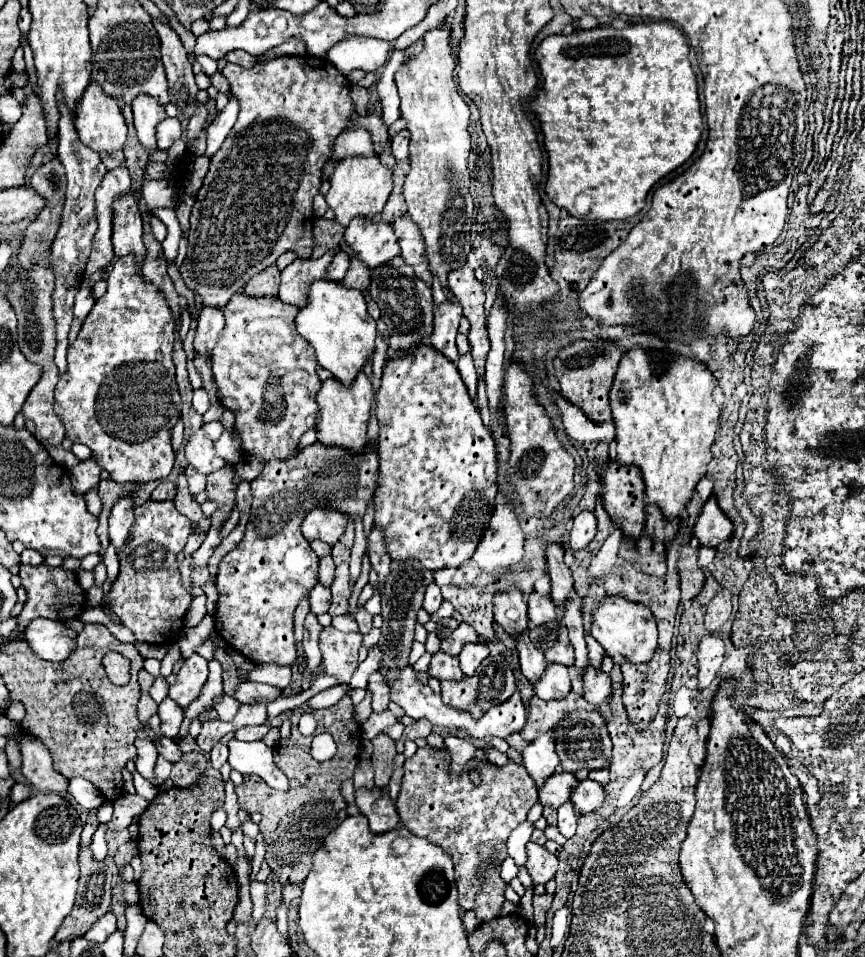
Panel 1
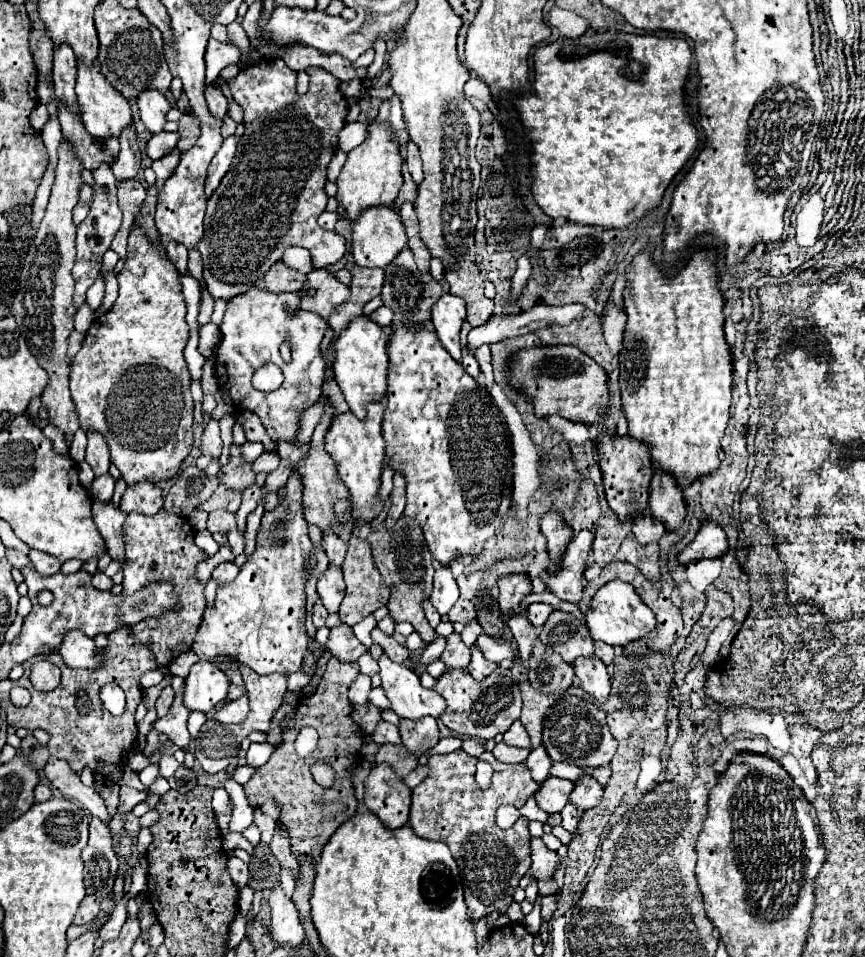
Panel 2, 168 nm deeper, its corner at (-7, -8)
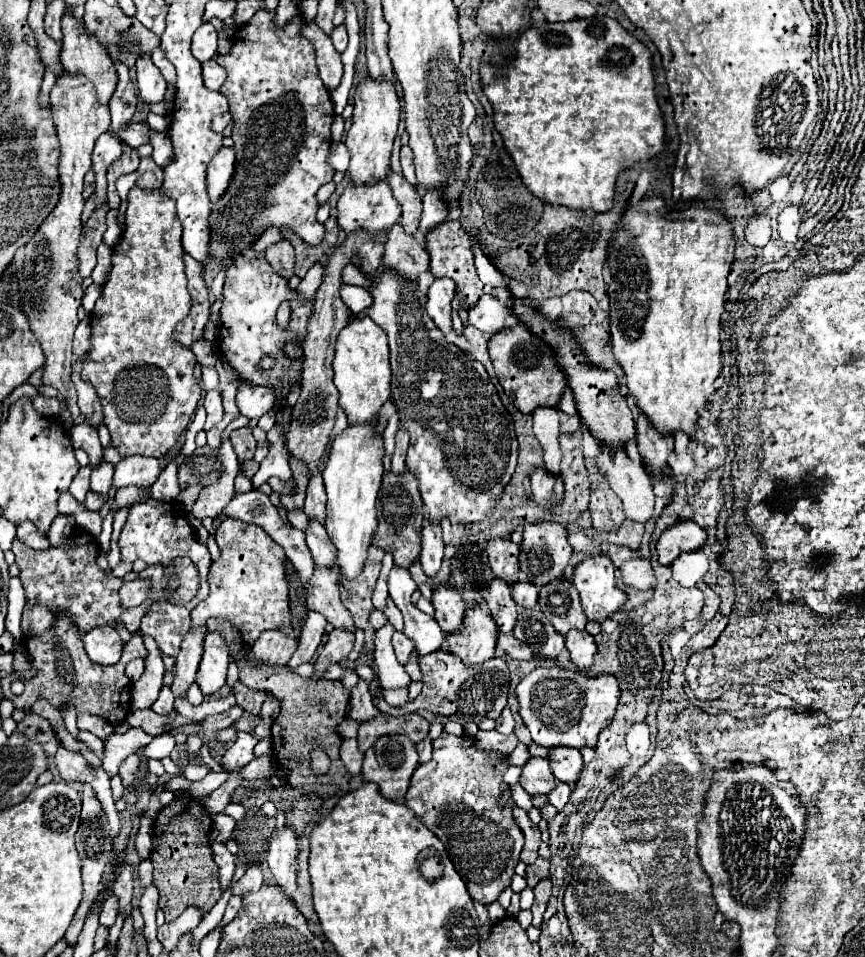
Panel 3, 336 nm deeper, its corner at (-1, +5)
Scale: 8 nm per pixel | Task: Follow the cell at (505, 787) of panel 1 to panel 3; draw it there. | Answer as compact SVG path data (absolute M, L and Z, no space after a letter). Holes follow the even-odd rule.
M441 733L441 737L433 741L433 759L415 769L409 791L405 795L405 805L429 827L429 831L433 831L445 843L447 853L457 873L465 881L471 899L483 905L497 901L501 891L509 887L511 877L515 873L515 865L519 863L519 853L523 849L523 833L511 813L515 803L511 799L511 787L501 789L503 775L507 769L509 769L507 755L477 749L473 737L469 735L455 737L455 735Z

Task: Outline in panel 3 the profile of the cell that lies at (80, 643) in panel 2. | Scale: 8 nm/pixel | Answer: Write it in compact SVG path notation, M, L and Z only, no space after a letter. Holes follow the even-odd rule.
M111 625L93 627L91 631L81 635L81 641L83 641L83 647L93 663L113 665L121 657L123 641Z

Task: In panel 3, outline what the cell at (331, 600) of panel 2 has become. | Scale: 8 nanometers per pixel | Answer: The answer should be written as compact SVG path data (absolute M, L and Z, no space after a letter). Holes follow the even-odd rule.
M315 519L309 521L309 527L305 531L307 543L309 543L309 551L313 555L313 561L317 567L327 567L333 569L335 557L337 557L337 549L331 543L325 527L321 527L321 523L317 523Z

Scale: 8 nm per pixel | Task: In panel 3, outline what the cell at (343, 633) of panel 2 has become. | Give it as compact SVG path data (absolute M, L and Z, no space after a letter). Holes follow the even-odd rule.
M317 567L317 575L313 575L313 589L311 593L307 593L307 607L325 615L325 619L335 629L355 631L353 619L339 599L337 581L339 581L337 571L321 571Z

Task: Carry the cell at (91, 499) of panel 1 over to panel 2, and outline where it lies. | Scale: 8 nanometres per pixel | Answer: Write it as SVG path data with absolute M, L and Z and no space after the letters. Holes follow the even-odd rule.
M111 474L97 476L93 480L93 486L91 486L91 498L99 500L99 502L111 500L111 496L113 496L113 484L115 484L115 478Z

